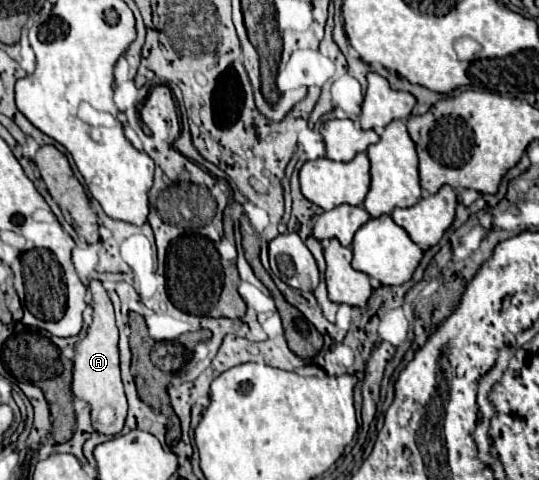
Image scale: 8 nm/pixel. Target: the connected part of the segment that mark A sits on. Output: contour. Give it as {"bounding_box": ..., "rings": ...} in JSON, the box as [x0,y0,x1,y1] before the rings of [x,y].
{"bounding_box":[73,279,127,435],"rings":[[[93,279],[89,283],[91,295],[93,295],[93,323],[87,329],[87,335],[79,341],[75,347],[75,359],[73,359],[73,395],[77,399],[83,399],[91,405],[91,419],[93,429],[103,435],[117,435],[123,429],[125,417],[127,417],[127,399],[123,393],[123,383],[119,377],[119,331],[115,325],[113,305],[103,289],[101,281]]]}

